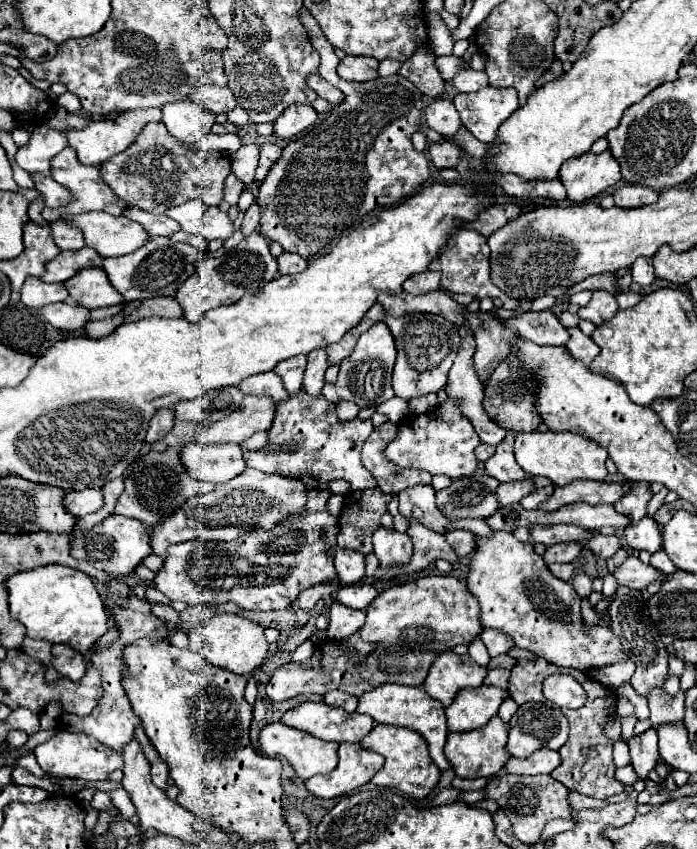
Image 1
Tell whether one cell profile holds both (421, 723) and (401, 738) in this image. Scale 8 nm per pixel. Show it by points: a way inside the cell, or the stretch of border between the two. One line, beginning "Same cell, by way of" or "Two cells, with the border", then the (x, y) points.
Two cells, with the border (375, 722), (412, 729), (412, 731), (419, 733), (426, 740), (434, 763), (443, 772)

